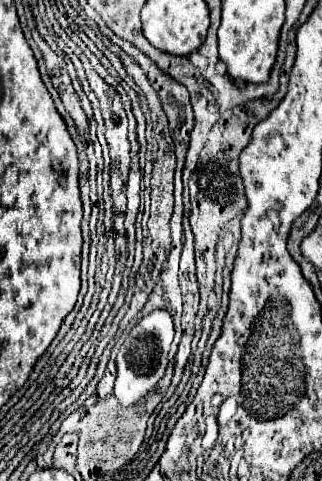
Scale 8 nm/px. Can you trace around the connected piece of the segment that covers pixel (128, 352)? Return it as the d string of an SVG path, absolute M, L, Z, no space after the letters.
M168 310L150 312L130 330L130 334L126 336L122 348L116 356L118 374L116 374L116 384L114 384L114 396L118 400L122 400L122 406L132 406L134 402L138 402L164 376L172 338L174 338L174 322L172 322L172 314Z

